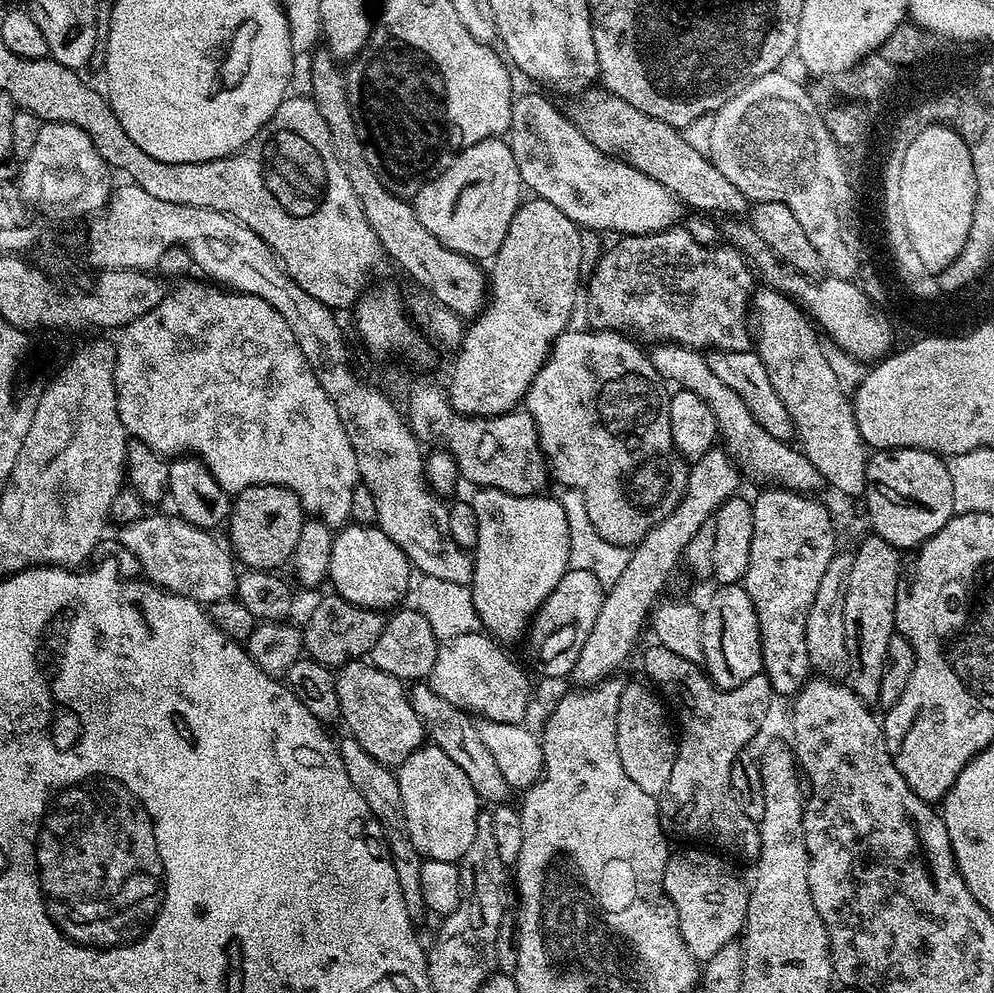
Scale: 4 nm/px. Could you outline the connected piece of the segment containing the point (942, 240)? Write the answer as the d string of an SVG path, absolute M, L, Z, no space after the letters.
M929 123L902 148L902 204L906 206L908 225L914 230L918 254L933 266L950 266L966 246L976 201L976 175L970 151L947 123Z

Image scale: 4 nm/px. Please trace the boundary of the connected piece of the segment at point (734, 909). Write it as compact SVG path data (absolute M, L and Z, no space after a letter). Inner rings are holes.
M700 848L673 851L668 857L664 871L664 893L670 898L670 902L674 902L674 910L678 910L680 933L697 962L707 962L714 958L714 954L718 954L718 950L722 950L722 946L733 943L743 933L744 920L748 917L749 885L740 881L739 874L723 860L723 855L712 850L707 851L703 852Z

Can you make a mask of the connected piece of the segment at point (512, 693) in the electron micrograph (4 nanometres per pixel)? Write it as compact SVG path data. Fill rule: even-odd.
M480 630L443 641L436 649L432 673L426 677L426 683L447 702L469 714L499 724L519 724L528 712L532 688L527 674L502 649L492 636Z

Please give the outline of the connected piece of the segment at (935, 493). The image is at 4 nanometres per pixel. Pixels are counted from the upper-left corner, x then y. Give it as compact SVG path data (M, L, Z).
M921 448L873 451L868 458L868 483L862 500L868 503L871 531L901 550L923 544L954 515L954 486L950 486L947 463Z

